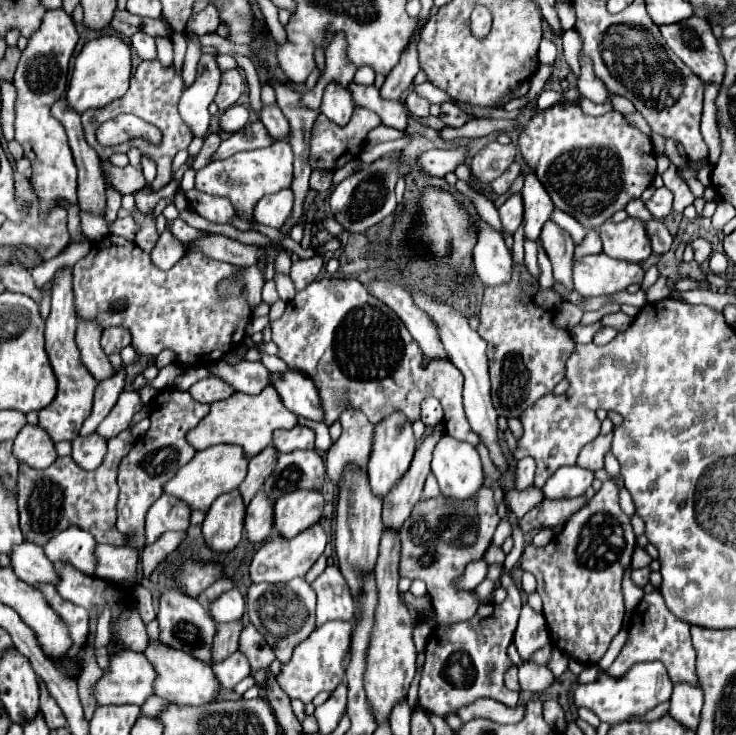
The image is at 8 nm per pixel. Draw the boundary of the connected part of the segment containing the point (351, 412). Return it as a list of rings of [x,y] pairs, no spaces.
[[[344,409],[338,421],[342,425],[342,435],[328,449],[326,457],[326,473],[334,485],[340,485],[342,467],[346,463],[368,465],[374,439],[374,425],[364,417],[364,413],[360,413],[360,409]]]

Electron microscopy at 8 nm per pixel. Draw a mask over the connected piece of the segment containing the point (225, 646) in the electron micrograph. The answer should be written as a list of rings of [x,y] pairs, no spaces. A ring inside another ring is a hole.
[[[240,619],[218,625],[214,645],[212,645],[212,663],[226,659],[230,653],[234,653],[238,649],[238,637],[240,637],[242,629],[244,629],[244,625]]]

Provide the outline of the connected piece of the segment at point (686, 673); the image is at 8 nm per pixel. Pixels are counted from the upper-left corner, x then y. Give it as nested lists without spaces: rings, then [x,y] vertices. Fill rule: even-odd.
[[[654,591],[650,595],[644,595],[644,599],[638,603],[638,607],[632,613],[632,621],[630,621],[630,629],[628,629],[628,643],[624,645],[624,649],[620,651],[618,659],[606,669],[606,673],[610,677],[622,677],[634,663],[640,661],[662,661],[668,669],[668,675],[674,683],[686,681],[690,685],[698,683],[696,677],[696,653],[690,641],[690,625],[686,621],[676,619],[666,603],[660,591]]]

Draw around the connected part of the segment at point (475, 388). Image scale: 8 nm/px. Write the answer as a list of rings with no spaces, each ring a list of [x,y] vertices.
[[[410,293],[414,303],[426,311],[438,325],[440,325],[440,337],[442,337],[442,343],[450,355],[450,361],[462,371],[464,375],[464,409],[466,409],[466,417],[472,425],[472,429],[482,437],[482,443],[488,447],[490,451],[490,457],[494,461],[494,465],[498,467],[498,471],[504,471],[506,467],[506,461],[504,461],[504,455],[500,451],[500,445],[498,445],[498,425],[496,425],[496,409],[492,407],[492,401],[490,401],[490,379],[488,379],[488,359],[486,359],[486,343],[480,339],[480,335],[476,331],[472,331],[468,327],[468,321],[456,313],[452,307],[424,295],[424,293]]]

